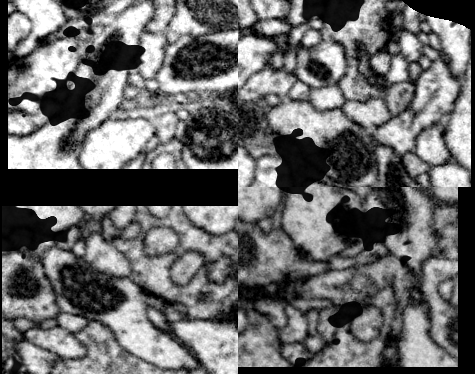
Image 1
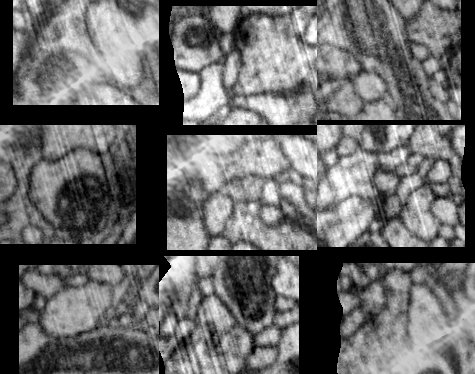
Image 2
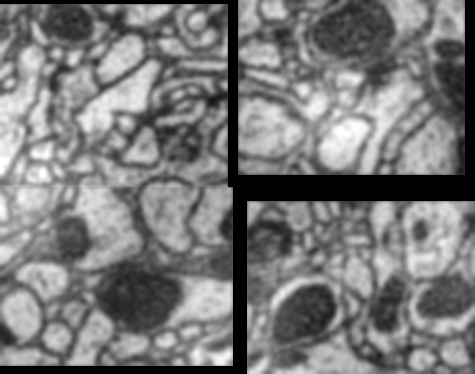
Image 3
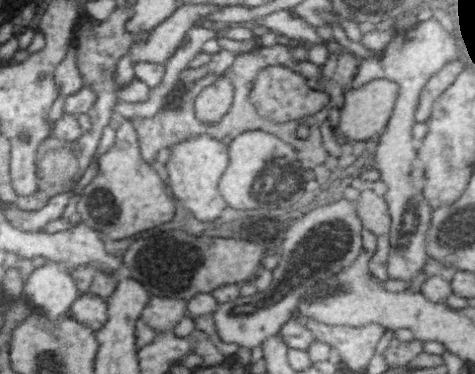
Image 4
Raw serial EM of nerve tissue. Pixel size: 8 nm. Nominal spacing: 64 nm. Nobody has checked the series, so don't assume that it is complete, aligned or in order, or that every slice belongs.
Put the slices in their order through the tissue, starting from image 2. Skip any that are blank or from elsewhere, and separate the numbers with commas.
2, 1, 4, 3

